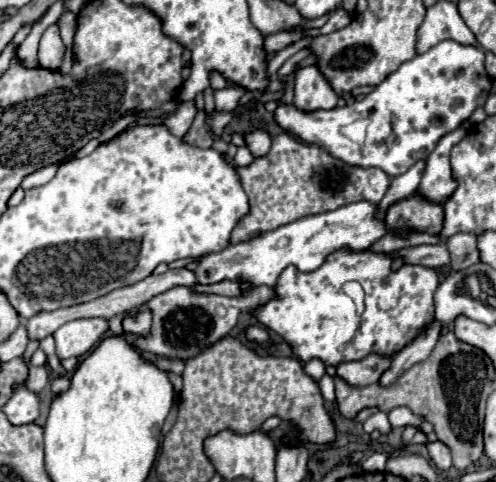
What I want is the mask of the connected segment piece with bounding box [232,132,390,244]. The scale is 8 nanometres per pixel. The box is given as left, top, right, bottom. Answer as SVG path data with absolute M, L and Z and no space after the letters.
M288 132L278 134L272 140L270 152L256 158L250 166L238 168L238 174L244 192L250 198L250 214L244 216L244 220L236 226L236 232L232 232L232 244L252 240L252 236L298 220L300 216L336 210L360 200L378 204L390 186L388 174L380 172L380 168L348 168L342 160L328 156L324 148L302 142Z

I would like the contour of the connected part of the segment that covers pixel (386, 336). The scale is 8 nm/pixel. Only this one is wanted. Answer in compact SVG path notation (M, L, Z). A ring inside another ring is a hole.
M340 250L328 256L322 268L314 272L304 274L296 272L296 268L286 268L280 284L274 288L278 298L258 308L254 316L282 336L302 362L320 358L326 366L338 366L342 362L362 360L370 352L398 352L434 320L438 276L432 268L408 264L392 272L390 264L392 260L386 254ZM353 281L362 288L358 304L342 292L342 286Z

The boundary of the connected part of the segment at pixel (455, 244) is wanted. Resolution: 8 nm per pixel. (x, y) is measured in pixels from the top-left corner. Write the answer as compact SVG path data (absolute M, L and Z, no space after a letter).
M454 234L446 242L450 252L452 270L466 270L468 266L480 262L480 254L476 252L476 236L474 234Z

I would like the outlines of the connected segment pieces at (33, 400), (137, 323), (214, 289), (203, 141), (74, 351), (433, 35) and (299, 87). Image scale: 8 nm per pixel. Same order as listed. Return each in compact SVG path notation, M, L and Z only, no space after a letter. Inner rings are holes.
M22 384L14 390L14 396L8 400L8 404L2 408L2 412L6 414L6 418L12 426L32 424L32 422L36 422L36 418L40 414L40 398L38 398L38 394L26 390L26 386Z
M140 312L136 318L124 320L124 330L126 332L136 332L136 334L148 334L150 320L152 320L152 316L148 316L148 312Z
M224 282L224 284L212 284L208 288L200 288L200 284L194 286L196 292L204 292L204 294L220 294L220 296L230 296L230 298L238 298L242 296L242 290L238 284L232 284L232 282Z
M202 94L194 98L196 106L198 106L198 116L194 118L190 130L182 136L182 140L186 144L192 144L192 146L198 146L198 148L210 148L212 146L212 134L206 126L206 112L204 112L204 98Z
M104 318L72 320L64 326L60 326L54 332L56 356L60 360L72 358L72 356L76 356L76 358L86 356L104 338L106 330L108 330L108 322Z
M440 2L426 10L424 22L420 24L416 34L416 54L426 52L442 40L454 40L464 46L476 44L476 36L464 24L456 4Z
M308 66L296 72L296 88L294 88L294 106L302 112L316 110L332 110L336 108L338 96L332 92L330 84L320 76L316 66Z

